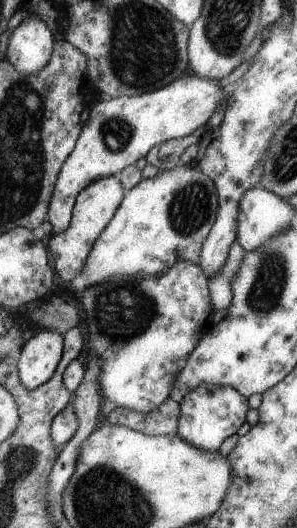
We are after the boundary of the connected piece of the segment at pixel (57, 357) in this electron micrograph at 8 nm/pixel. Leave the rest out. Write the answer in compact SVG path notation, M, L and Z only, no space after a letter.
M52 329L37 332L16 354L21 384L35 390L47 383L59 370L63 354L61 334Z

